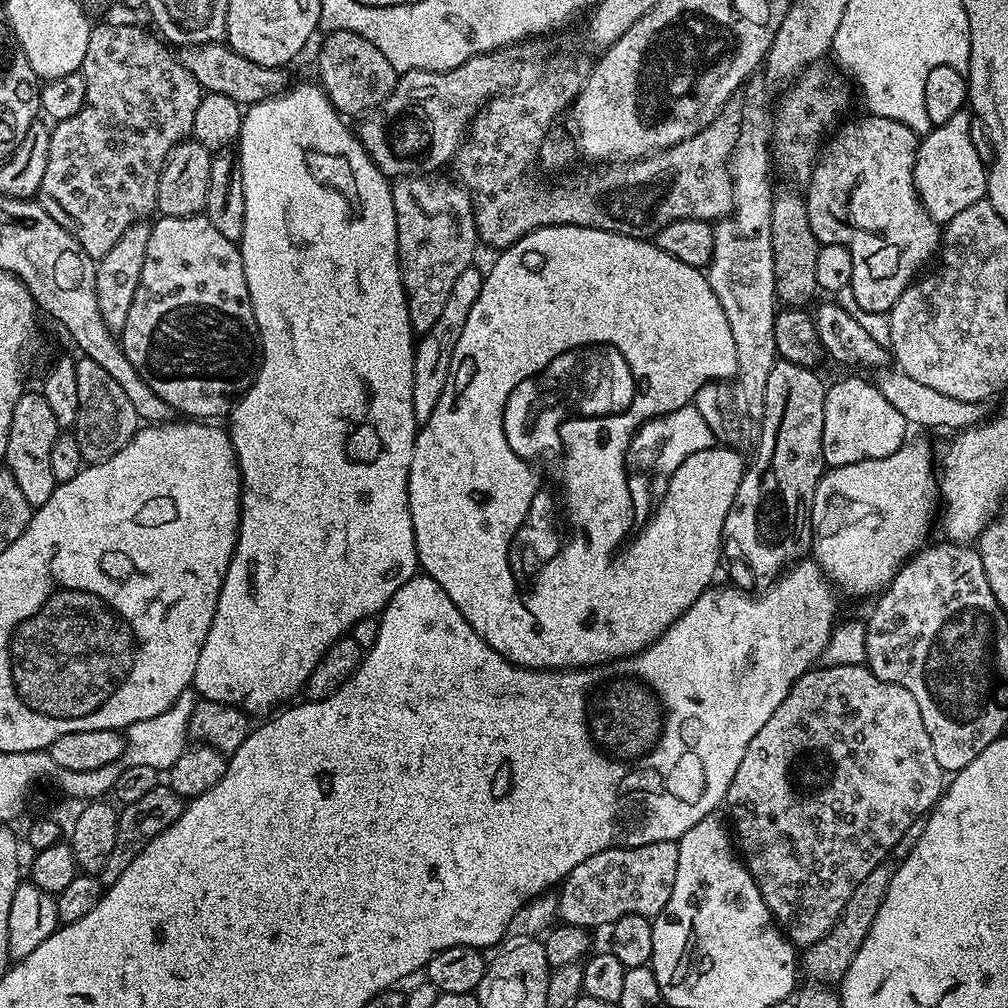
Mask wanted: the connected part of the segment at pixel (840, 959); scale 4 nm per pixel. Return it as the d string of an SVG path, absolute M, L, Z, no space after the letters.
M885 862L883 864L879 864L878 866L874 866L874 870L870 874L866 874L866 878L862 878L862 882L858 882L858 886L854 886L854 894L850 894L850 898L846 902L846 906L842 910L842 914L839 918L836 919L836 925L832 927L832 929L827 932L826 935L823 936L818 942L814 942L813 944L807 945L803 949L802 952L802 972L808 975L807 979L812 982L819 982L823 985L829 985L833 980L833 982L839 981L846 974L846 970L850 966L850 962L854 962L854 954L858 954L858 950L862 946L862 942L866 942L866 934L870 934L870 926L874 924L874 914L878 914L878 906L882 906L882 898L886 898L886 890L890 886L890 878L892 877L894 868L891 863Z

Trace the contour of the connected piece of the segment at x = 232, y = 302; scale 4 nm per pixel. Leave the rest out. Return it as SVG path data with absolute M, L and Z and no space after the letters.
M160 216L152 224L150 242L146 245L146 258L142 262L142 274L138 278L138 290L134 290L134 302L130 305L130 314L126 317L126 326L122 333L124 353L129 362L138 370L138 374L172 408L173 413L184 418L216 418L212 416L227 417L235 406L236 401L256 380L260 369L260 331L258 322L254 318L254 306L250 302L250 290L246 286L246 270L242 270L242 254L237 241L226 238L221 232L210 226L207 216L187 216L174 218L173 216Z

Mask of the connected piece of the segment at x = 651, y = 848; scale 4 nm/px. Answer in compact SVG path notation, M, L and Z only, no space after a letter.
M674 840L650 842L633 848L607 848L598 854L590 854L586 862L578 862L574 870L558 888L558 916L570 926L582 926L597 930L605 924L611 926L623 915L638 914L654 918L670 902L670 890L674 890L674 878L678 874L678 843Z

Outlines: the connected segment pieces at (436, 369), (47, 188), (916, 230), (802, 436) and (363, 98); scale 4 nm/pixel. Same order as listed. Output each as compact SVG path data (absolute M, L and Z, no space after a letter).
M473 266L458 274L450 295L446 298L446 306L442 306L442 315L438 322L430 326L430 330L419 337L414 358L414 418L417 425L425 424L434 414L434 406L438 406L438 398L442 398L442 390L446 390L446 378L450 374L450 362L454 358L454 346L458 346L458 338L462 338L462 326L470 314L470 306L478 302L478 294L482 294L484 272Z
M97 23L90 34L90 43L86 45L86 58L80 67L86 82L86 100L82 110L78 110L78 114L74 114L74 118L55 121L54 127L51 129L50 158L46 158L46 174L42 174L42 192L68 215L56 216L58 226L62 226L62 230L70 233L80 243L82 250L86 250L86 254L90 254L95 261L100 260L109 252L110 246L114 246L114 242L118 242L118 238L122 238L122 233L127 228L134 226L140 220L151 217L156 212L158 178L162 174L162 166L168 155L174 150L174 146L192 136L194 113L198 111L198 102L202 95L200 84L194 78L194 74L190 74L190 70L186 70L186 66L182 66L179 55L159 35L149 32L144 28L139 28L136 24Z
M871 114L842 124L827 137L820 149L818 163L813 167L812 179L806 184L810 230L814 230L814 238L820 244L847 244L854 262L850 285L854 302L867 312L887 314L908 285L921 275L920 267L937 255L942 228L924 209L924 203L916 193L916 183L912 180L918 134L910 130L910 126L902 126L902 122Z
M777 359L774 370L770 370L764 395L764 418L760 421L760 435L755 441L756 457L745 467L730 514L726 514L724 540L736 543L745 566L763 582L777 579L793 562L807 557L812 546L812 503L820 477L826 471L822 454L826 384L814 373L812 368L782 359Z
M350 30L329 32L323 39L320 44L320 57L316 60L320 67L318 83L332 105L348 118L363 117L373 108L380 107L380 103L394 90L398 75L394 66L386 62L386 54L382 54L382 50L374 46L374 42L366 42L366 38Z

